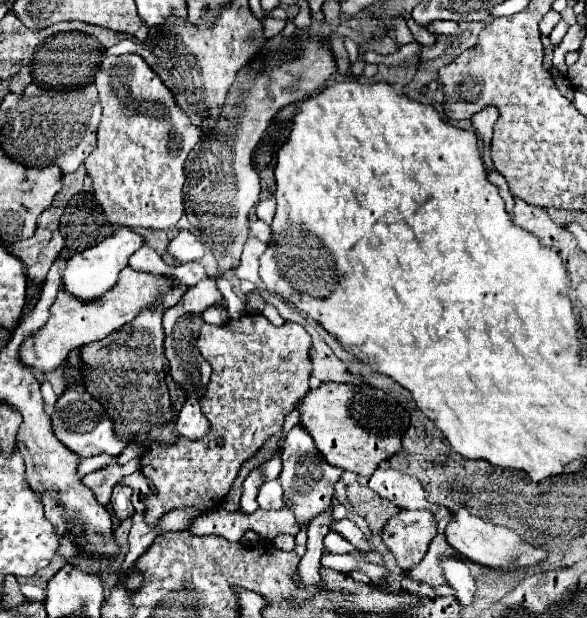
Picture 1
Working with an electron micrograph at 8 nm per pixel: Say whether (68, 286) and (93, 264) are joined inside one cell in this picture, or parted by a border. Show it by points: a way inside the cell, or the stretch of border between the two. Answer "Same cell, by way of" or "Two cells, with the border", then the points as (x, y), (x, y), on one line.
Same cell, by way of (83, 274)

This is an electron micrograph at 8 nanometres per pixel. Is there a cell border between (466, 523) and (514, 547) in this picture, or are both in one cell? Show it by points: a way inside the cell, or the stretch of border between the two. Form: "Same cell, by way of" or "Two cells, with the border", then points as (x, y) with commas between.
Same cell, by way of (490, 537)

